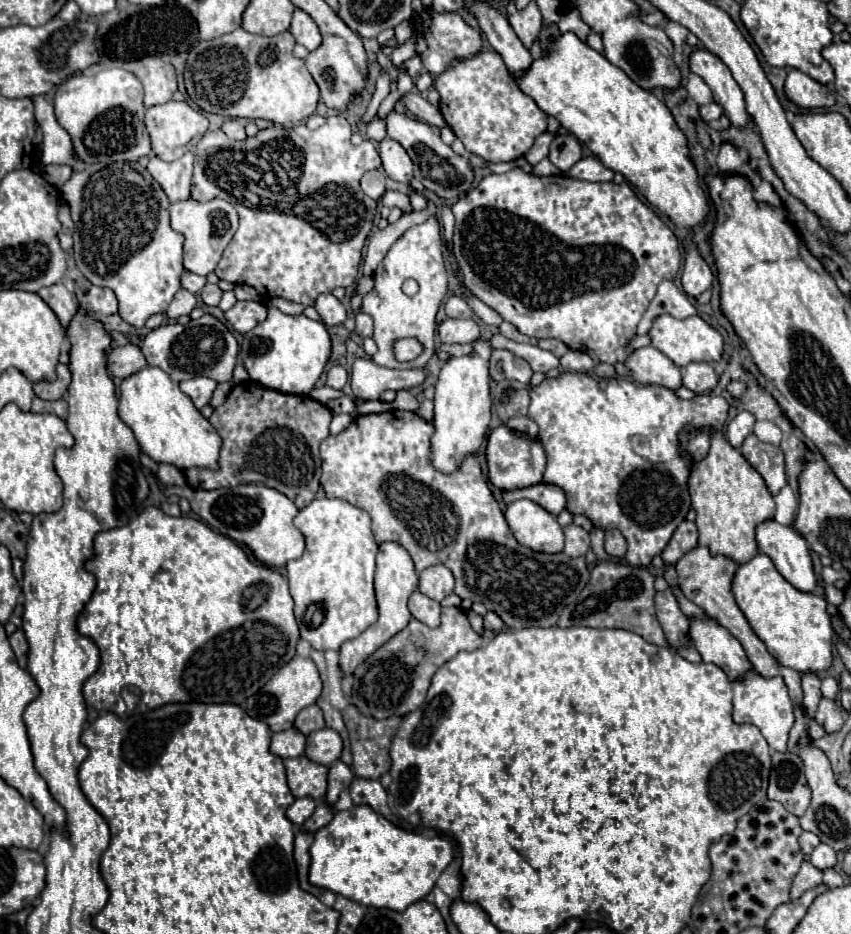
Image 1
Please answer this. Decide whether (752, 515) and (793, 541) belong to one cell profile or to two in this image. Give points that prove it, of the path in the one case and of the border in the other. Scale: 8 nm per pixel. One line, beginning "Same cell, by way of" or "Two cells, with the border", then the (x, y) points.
Two cells, with the border (759, 552), (758, 544), (755, 538), (756, 527), (760, 523), (762, 523), (762, 521), (774, 518)

